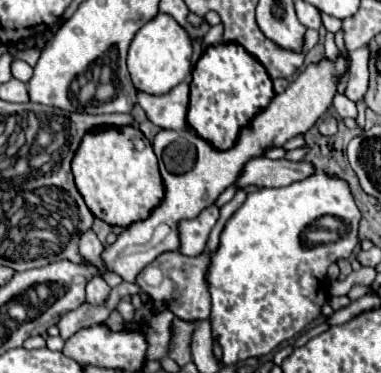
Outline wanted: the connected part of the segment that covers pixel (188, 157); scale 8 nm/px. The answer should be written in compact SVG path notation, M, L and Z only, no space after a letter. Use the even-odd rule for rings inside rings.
M339 56L337 62L321 60L319 64L307 66L307 70L295 82L291 82L283 94L277 94L271 104L241 130L237 142L223 152L213 148L191 130L159 130L159 134L153 138L153 150L159 160L165 196L145 220L133 222L117 236L113 244L103 246L101 260L105 268L119 274L125 282L135 282L137 274L157 256L179 250L179 222L195 218L201 214L201 210L213 206L219 194L237 182L245 162L263 156L269 148L279 148L287 140L305 134L331 106L337 88L337 76L341 76L341 72L347 68L349 60L343 56Z

